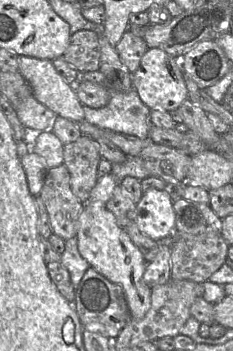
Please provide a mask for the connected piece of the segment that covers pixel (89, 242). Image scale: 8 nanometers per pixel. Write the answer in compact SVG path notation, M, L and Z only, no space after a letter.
M101 203L84 204L78 219L76 238L79 253L89 265L109 281L122 287L131 318L142 319L151 306L151 288L143 280L147 262L126 230L118 225L113 213Z

